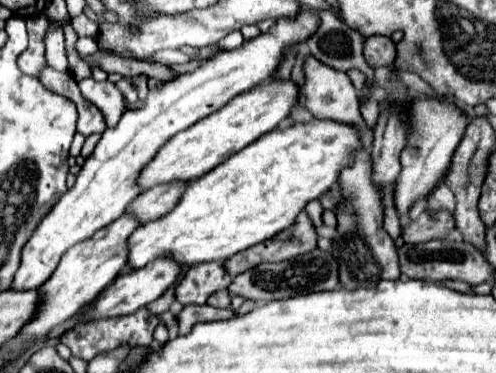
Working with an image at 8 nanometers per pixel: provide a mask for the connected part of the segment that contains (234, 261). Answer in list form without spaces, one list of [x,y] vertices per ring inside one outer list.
[[[303,211],[289,229],[281,231],[273,239],[253,245],[253,247],[229,257],[229,261],[225,261],[225,269],[229,271],[231,277],[237,277],[247,269],[257,267],[259,263],[289,261],[303,253],[313,251],[315,247],[317,247],[317,231],[315,231],[311,219],[307,217],[307,213]]]

